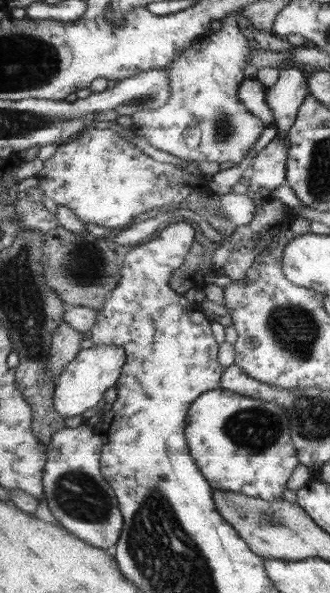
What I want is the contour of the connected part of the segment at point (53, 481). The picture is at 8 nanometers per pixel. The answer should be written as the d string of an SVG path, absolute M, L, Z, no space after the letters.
M78 425L59 430L47 447L43 485L47 504L56 522L88 544L110 550L119 543L125 519L115 489L101 468L104 443L105 438L96 434L92 427Z

